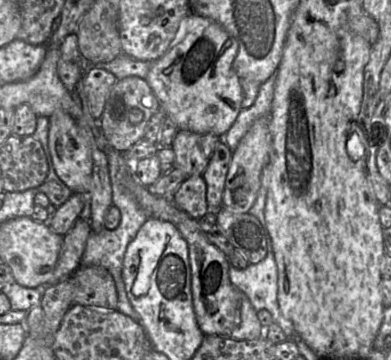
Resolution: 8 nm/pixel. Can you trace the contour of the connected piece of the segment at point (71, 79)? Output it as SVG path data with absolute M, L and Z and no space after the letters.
M76 33L64 39L60 51L61 56L57 64L58 75L65 88L71 93L83 72L88 72L94 66L81 55Z

